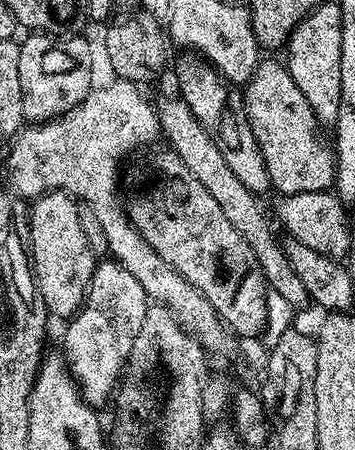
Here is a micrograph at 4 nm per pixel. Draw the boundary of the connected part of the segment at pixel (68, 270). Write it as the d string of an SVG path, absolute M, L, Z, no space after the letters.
M47 192L44 196L34 197L30 204L25 240L29 245L30 267L36 290L52 317L70 318L79 311L87 296L97 257L81 226L75 197L68 192Z

